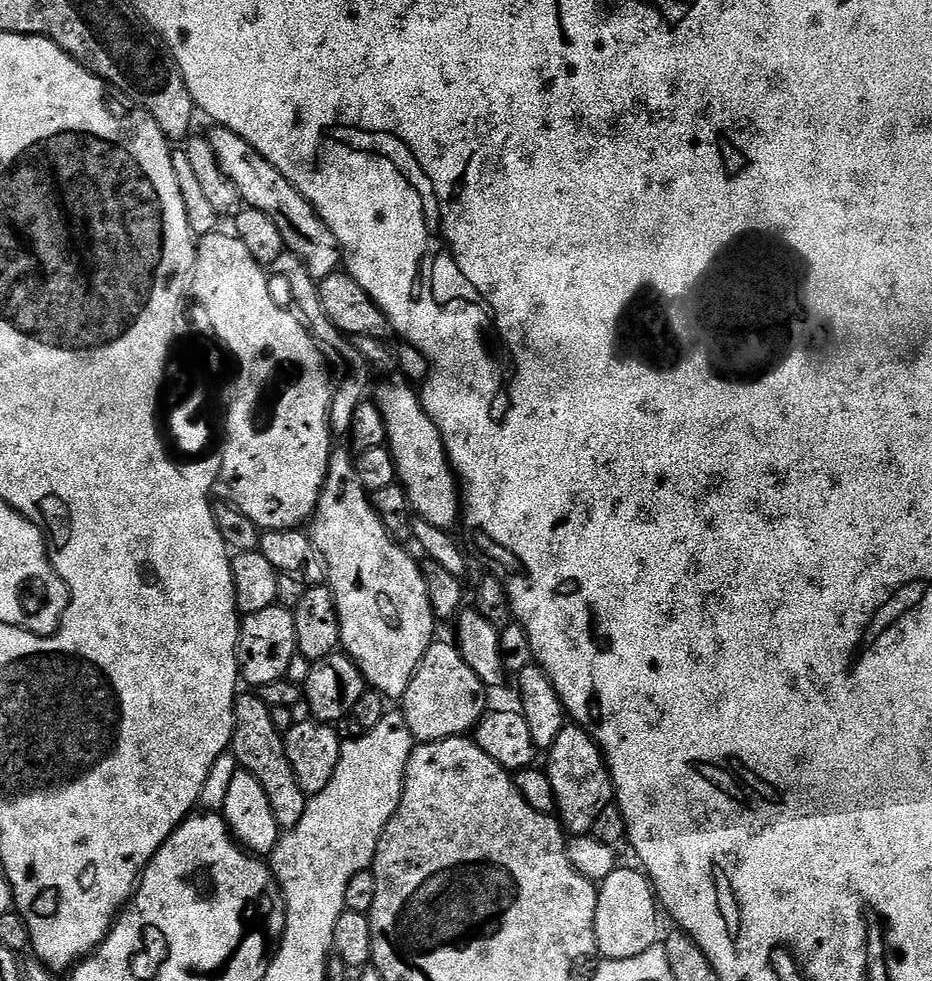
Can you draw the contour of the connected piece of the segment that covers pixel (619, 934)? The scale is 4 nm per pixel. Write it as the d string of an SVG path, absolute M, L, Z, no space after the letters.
M618 866L609 878L600 882L595 908L597 953L607 960L637 957L657 945L656 914L658 902L651 881L643 871Z

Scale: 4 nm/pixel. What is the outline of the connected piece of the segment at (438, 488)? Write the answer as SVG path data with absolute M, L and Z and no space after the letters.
M384 384L374 395L374 403L386 422L386 447L392 453L397 481L412 503L413 513L434 527L445 530L452 530L455 524L457 527L462 516L458 477L452 471L438 426L434 426L430 414L426 414L419 395L400 384Z

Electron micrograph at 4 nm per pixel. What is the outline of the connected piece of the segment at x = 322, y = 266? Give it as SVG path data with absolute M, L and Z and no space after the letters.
M212 126L209 129L206 139L210 150L214 152L222 174L230 178L238 190L241 201L247 207L262 210L275 218L278 230L282 230L285 249L303 260L318 282L337 271L342 264L340 243L334 238L330 226L322 222L314 206L310 206L310 202L302 198L298 189L286 178L282 178L282 174L278 174L278 170L274 170L274 166L270 166L270 162L266 162L266 158L262 158L262 154L258 154L250 142L246 142L246 138L238 138L238 134L229 128Z

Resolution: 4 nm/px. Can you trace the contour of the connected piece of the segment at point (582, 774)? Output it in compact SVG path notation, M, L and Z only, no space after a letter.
M572 722L562 730L562 734L558 734L554 746L547 749L546 756L546 771L550 786L554 786L556 812L565 833L572 836L589 835L594 822L598 822L598 814L609 808L614 800L612 776L608 773L603 752L589 729Z

